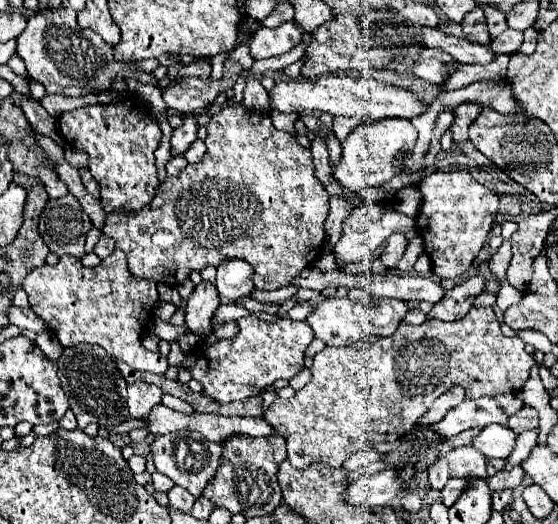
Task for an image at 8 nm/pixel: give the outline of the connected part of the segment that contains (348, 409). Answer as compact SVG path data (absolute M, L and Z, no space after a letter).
M473 305L465 317L451 323L425 321L419 327L401 323L389 337L357 341L347 347L325 347L313 357L311 381L299 389L293 399L275 401L263 419L275 433L285 437L287 453L291 453L291 465L295 465L295 469L307 469L315 463L327 463L339 469L353 453L383 441L397 441L409 433L425 415L425 407L451 385L461 385L465 389L465 399L519 393L533 363L533 355L525 351L525 343L519 337L501 333L501 323L497 321L493 307Z

